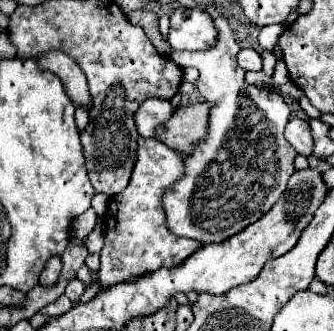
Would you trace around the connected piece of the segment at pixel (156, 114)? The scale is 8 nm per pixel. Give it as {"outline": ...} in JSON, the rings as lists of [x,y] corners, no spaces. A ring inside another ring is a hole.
{"outline":[[[151,97],[147,101],[143,101],[143,105],[139,105],[137,113],[135,113],[135,125],[137,131],[143,137],[155,137],[155,129],[159,125],[163,125],[173,113],[173,105],[165,99],[157,99]]]}

